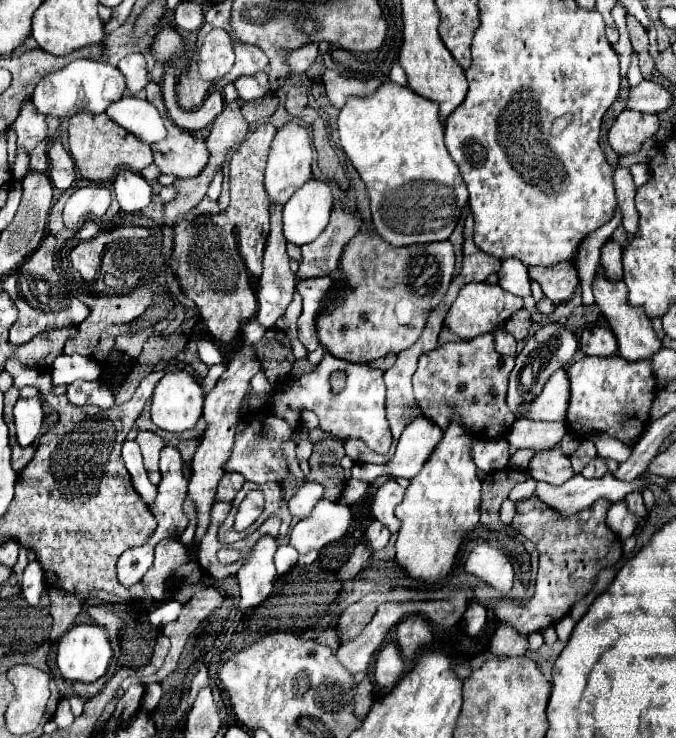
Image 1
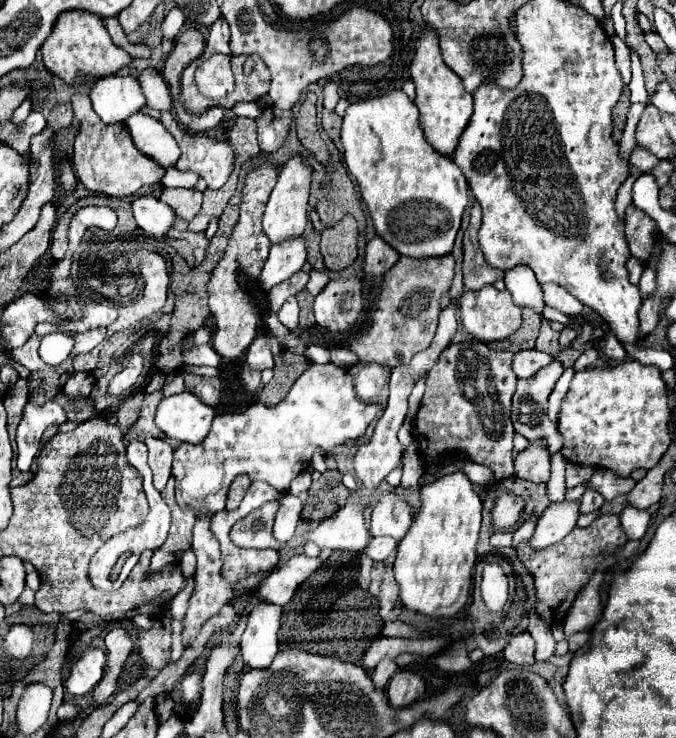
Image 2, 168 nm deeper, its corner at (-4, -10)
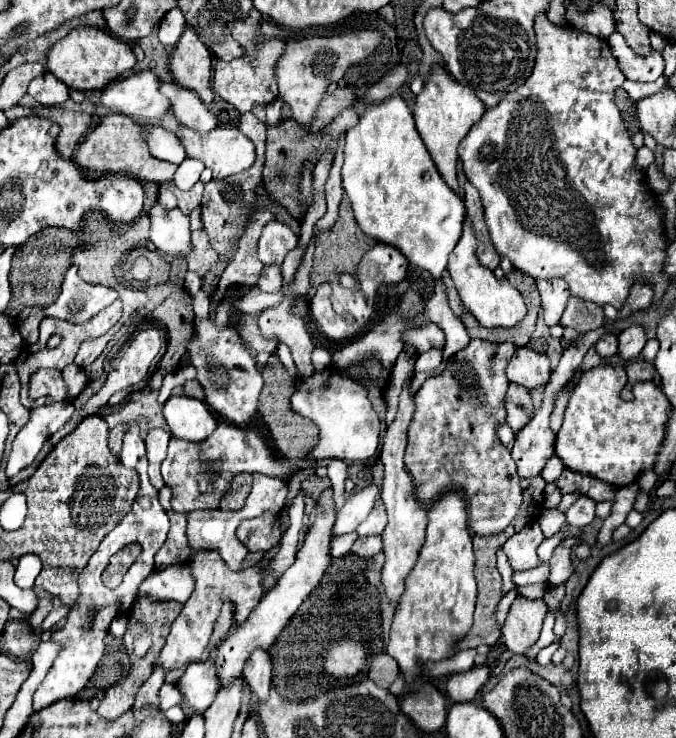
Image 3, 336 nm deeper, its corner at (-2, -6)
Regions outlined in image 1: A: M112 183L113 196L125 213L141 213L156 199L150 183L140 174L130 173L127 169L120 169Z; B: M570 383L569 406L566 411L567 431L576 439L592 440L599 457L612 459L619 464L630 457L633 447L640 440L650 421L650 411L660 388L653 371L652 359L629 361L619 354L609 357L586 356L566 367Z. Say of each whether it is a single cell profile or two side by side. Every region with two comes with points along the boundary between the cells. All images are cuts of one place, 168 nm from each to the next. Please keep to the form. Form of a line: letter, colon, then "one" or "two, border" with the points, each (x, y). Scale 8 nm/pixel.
A: one
B: two, border (588, 438), (590, 434), (603, 432), (617, 437), (632, 447)

